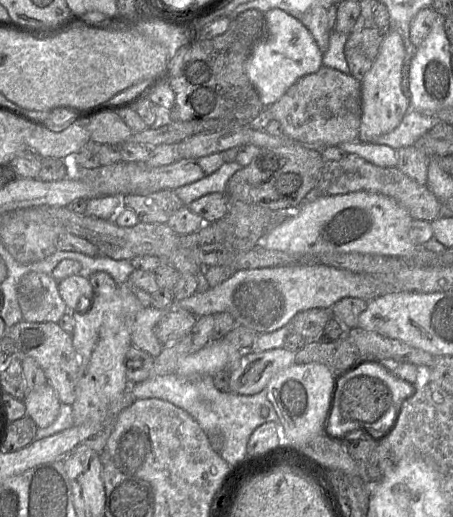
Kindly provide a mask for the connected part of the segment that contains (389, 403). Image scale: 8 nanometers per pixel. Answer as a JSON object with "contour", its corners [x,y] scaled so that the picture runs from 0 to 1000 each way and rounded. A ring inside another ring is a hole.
{"contour":[[[868,694],[804,696],[786,714],[746,733],[717,816],[720,841],[753,851],[790,828],[834,841],[854,838],[874,822],[890,778],[916,760],[918,747],[912,743],[947,739],[947,733],[940,735],[945,716]]]}

